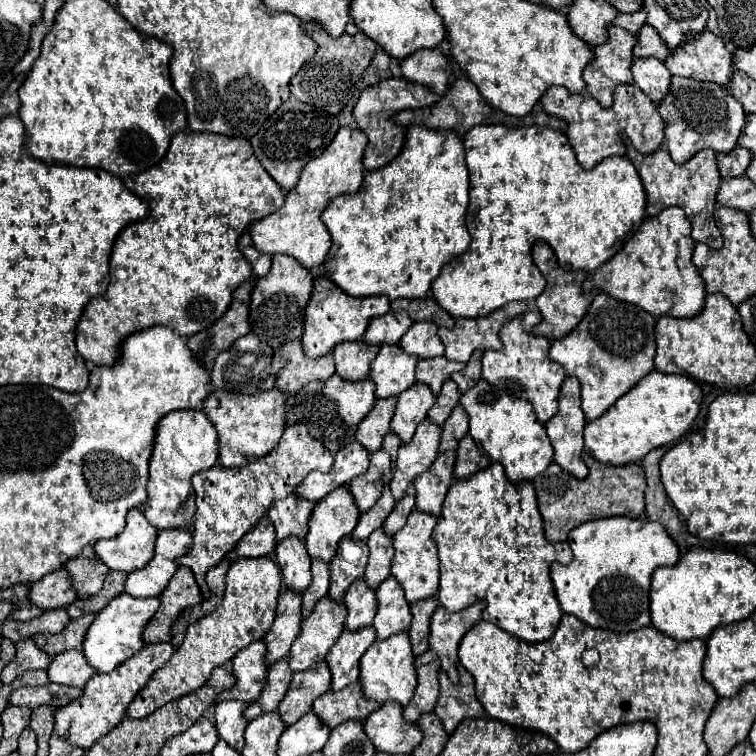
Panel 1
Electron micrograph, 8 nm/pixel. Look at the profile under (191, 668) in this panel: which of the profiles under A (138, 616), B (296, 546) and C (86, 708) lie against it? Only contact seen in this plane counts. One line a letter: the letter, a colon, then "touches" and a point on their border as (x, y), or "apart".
A: apart
B: touches (281, 573)
C: touches (148, 681)

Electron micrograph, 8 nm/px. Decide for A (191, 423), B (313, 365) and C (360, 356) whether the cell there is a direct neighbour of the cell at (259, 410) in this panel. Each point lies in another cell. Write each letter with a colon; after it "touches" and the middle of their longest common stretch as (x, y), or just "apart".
A: touches (216, 431)
B: touches (281, 390)
C: apart

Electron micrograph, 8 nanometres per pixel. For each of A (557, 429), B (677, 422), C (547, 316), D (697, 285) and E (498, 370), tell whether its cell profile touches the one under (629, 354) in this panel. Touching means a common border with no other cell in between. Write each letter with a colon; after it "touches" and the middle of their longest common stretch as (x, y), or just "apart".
A: touches (579, 394)
B: touches (620, 397)
C: touches (578, 322)
D: touches (629, 303)
E: touches (556, 361)

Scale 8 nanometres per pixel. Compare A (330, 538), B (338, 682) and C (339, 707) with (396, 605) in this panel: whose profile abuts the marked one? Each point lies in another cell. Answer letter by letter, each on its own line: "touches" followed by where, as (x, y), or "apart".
A: apart
B: touches (374, 631)
C: apart

